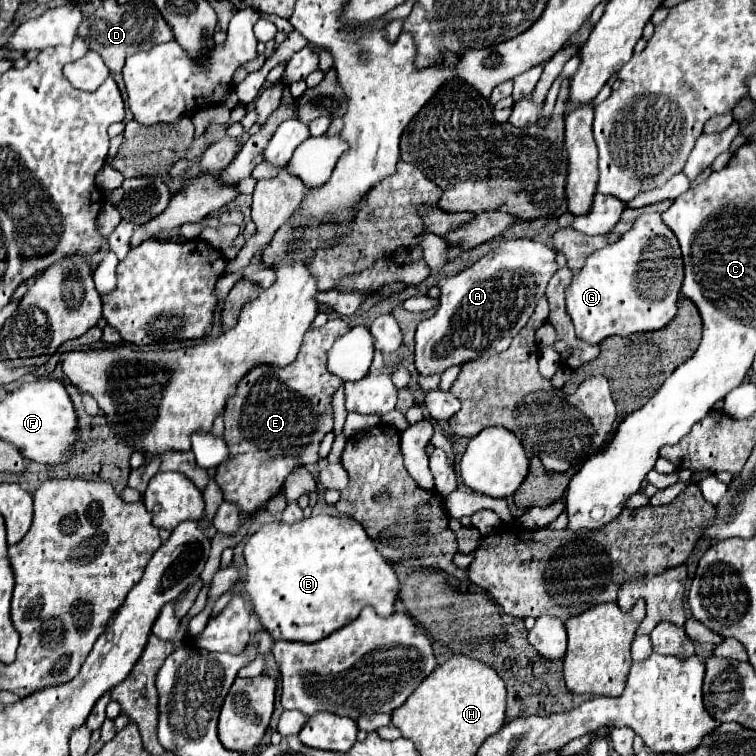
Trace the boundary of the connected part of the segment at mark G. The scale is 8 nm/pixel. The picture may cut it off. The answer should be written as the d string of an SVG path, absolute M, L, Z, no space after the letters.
M641 213L635 225L615 243L605 245L587 257L585 267L573 275L571 287L565 291L567 313L573 319L577 337L587 343L601 343L611 335L627 337L637 331L663 329L677 315L677 301L681 299L683 285L683 259L677 237L661 221L661 213Z

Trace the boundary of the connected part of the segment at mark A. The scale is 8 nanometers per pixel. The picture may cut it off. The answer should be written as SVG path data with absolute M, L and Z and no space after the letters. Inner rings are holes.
M531 239L505 241L473 267L453 277L437 277L441 303L433 317L419 323L415 335L417 371L421 375L443 373L453 365L505 351L513 337L527 325L537 301L545 295L545 287L557 271L555 257L557 253L545 243ZM421 365L429 369L421 371Z

